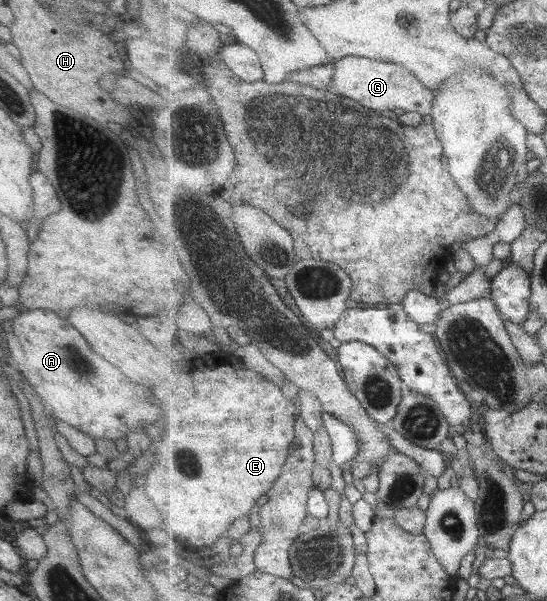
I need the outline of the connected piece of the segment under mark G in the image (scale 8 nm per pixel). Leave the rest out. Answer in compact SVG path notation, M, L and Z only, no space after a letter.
M349 56L337 61L335 70L331 91L335 89L339 96L356 100L369 110L381 112L401 109L405 112L419 112L424 116L432 113L435 92L402 66Z

